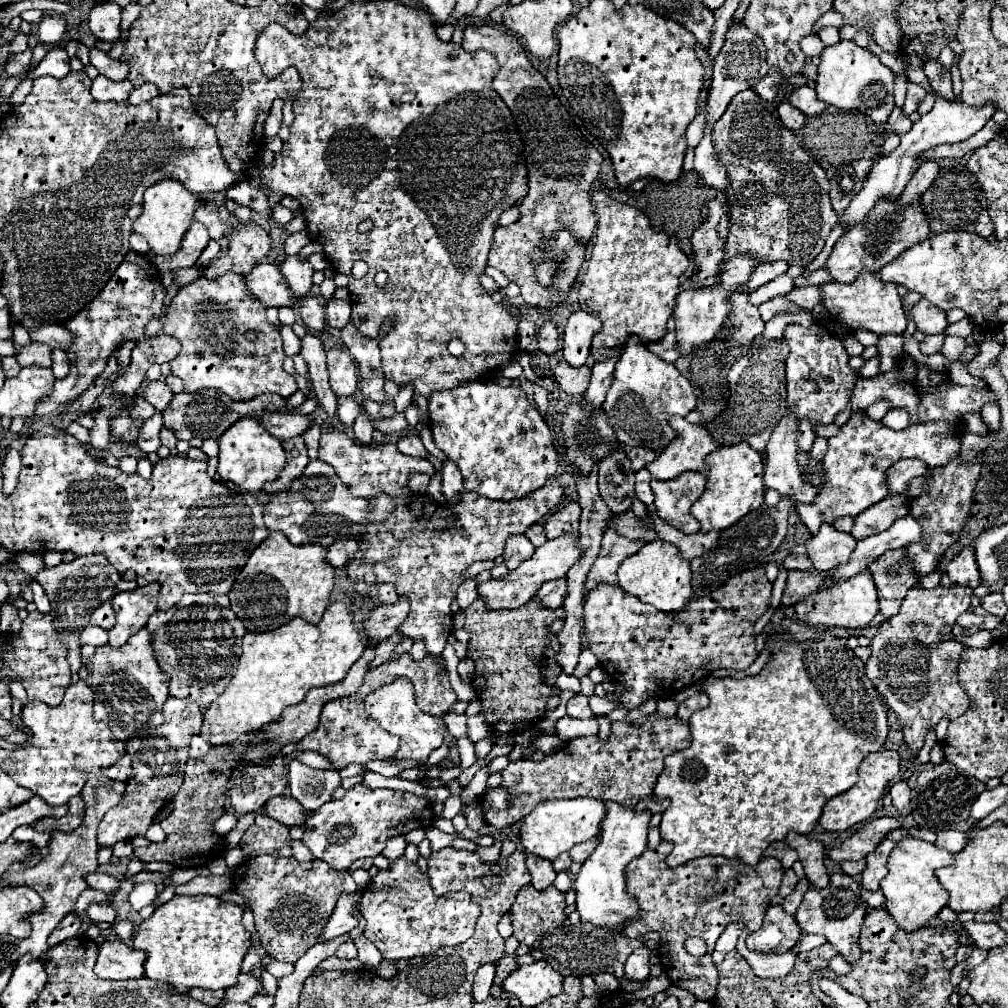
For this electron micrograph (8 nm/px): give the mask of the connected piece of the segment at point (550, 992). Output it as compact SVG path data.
M536 961L532 965L518 967L504 981L504 991L514 993L522 1005L534 1007L548 997L554 997L562 991L564 977L554 971L546 961Z

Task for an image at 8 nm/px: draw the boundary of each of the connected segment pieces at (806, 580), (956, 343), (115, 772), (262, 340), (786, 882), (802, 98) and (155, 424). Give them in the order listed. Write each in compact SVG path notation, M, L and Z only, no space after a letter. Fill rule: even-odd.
M790 571L788 573L788 581L786 581L786 589L784 589L784 595L782 595L782 601L780 605L782 607L790 607L790 605L796 605L796 601L800 601L802 597L810 595L820 579L826 577L826 573L802 573L802 571Z
M946 337L944 339L944 345L942 345L942 355L948 359L948 361L956 361L958 359L958 355L964 351L964 339L962 337Z
M126 753L116 765L108 767L104 771L104 777L110 779L110 781L124 781L128 783L132 777L134 777L134 769L132 769L132 757Z
M224 273L222 277L216 277L216 279L198 277L192 283L184 285L178 291L178 295L170 301L164 313L162 333L178 339L182 345L180 355L170 363L170 367L172 367L172 373L184 381L188 393L214 387L214 389L220 389L224 395L232 397L234 401L248 401L262 393L278 393L280 397L288 399L298 389L296 379L282 369L284 351L282 351L282 337L278 327L268 323L266 307L248 293L244 285L244 277L236 273ZM248 331L256 331L254 341L246 339Z
M792 869L784 871L784 879L782 879L782 887L780 887L780 895L786 897L786 895L796 887L796 883L798 883L798 877L794 875L794 871L792 871Z
M808 85L800 87L800 89L794 89L794 93L790 95L788 99L796 109L800 109L802 113L806 113L808 117L814 117L814 115L820 115L824 109L826 109L826 103L820 101L816 97L816 91Z
M156 411L148 421L142 423L136 445L144 453L154 453L162 443L160 443L160 429L162 429L162 413Z

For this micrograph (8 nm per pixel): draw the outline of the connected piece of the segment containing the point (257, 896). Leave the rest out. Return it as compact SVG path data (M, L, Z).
M258 855L244 859L234 871L234 889L252 903L256 931L262 947L276 959L296 963L308 947L316 945L326 921L330 919L336 901L342 893L358 891L348 871L336 871L324 861L300 863L294 857L274 859Z

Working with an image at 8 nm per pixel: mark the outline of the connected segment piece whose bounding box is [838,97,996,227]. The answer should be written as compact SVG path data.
M936 97L934 109L930 113L926 113L924 117L920 117L920 121L916 121L912 125L912 129L902 137L902 143L888 157L878 157L874 161L872 171L866 177L862 191L852 199L850 207L842 213L838 223L846 225L846 227L852 227L852 225L864 221L864 217L876 205L878 199L882 199L882 197L896 199L904 191L908 181L912 179L914 167L922 165L922 161L920 161L922 151L928 151L928 149L932 149L932 147L936 147L940 143L958 143L958 141L964 141L964 139L972 137L974 133L978 133L986 125L986 121L994 113L996 113L996 103L992 103L992 101L988 101L982 107L970 107L970 105L962 103L962 101L944 101L942 97Z

